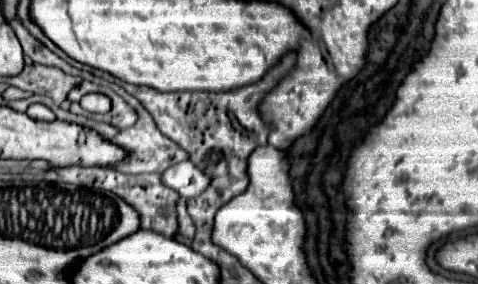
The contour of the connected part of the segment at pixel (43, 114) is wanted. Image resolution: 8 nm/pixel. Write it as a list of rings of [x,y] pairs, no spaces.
[[[31,104],[31,106],[27,108],[27,114],[29,114],[31,118],[35,118],[35,120],[45,120],[45,122],[55,120],[55,114],[53,114],[45,104]]]

